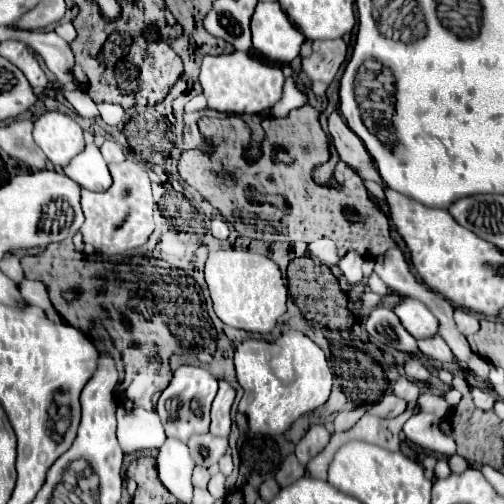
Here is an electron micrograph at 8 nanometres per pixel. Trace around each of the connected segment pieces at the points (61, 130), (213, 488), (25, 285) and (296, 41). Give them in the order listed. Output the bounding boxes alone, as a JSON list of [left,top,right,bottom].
[[32,112,84,168],[208,474,226,498],[18,278,52,310],[252,2,304,64]]

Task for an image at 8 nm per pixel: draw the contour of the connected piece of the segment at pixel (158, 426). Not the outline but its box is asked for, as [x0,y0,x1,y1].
[118,408,166,454]

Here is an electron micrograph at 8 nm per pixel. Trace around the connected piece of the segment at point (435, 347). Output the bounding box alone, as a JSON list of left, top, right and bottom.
[418,334,454,362]

